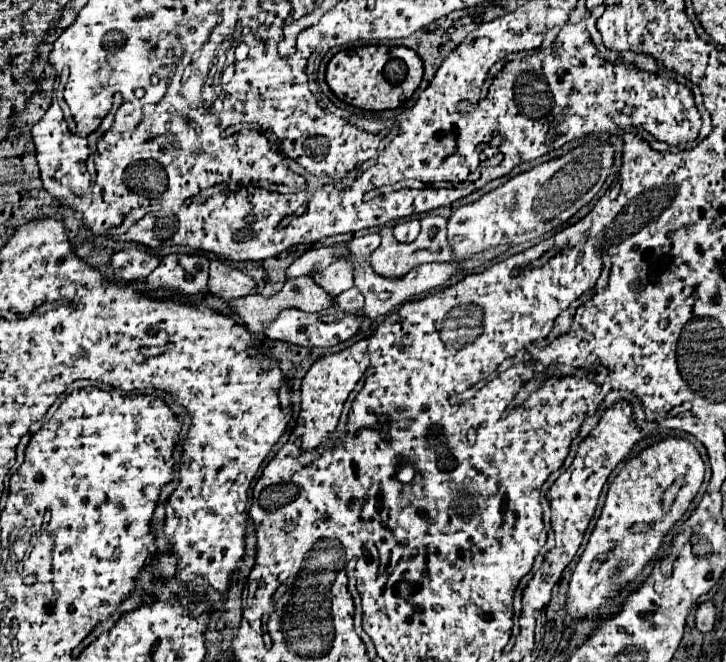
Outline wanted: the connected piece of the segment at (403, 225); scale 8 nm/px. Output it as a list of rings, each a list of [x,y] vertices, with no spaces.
[[[408,220],[408,222],[400,222],[394,226],[394,238],[398,242],[414,242],[418,234],[420,234],[420,222],[418,220]]]

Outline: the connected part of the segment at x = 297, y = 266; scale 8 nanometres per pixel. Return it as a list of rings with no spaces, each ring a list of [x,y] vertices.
[[[322,246],[322,248],[308,250],[306,254],[302,254],[302,256],[288,268],[288,278],[296,278],[296,276],[304,276],[304,274],[314,274],[316,270],[326,268],[326,266],[332,264],[334,260],[336,260],[336,254],[334,254],[332,246]]]

